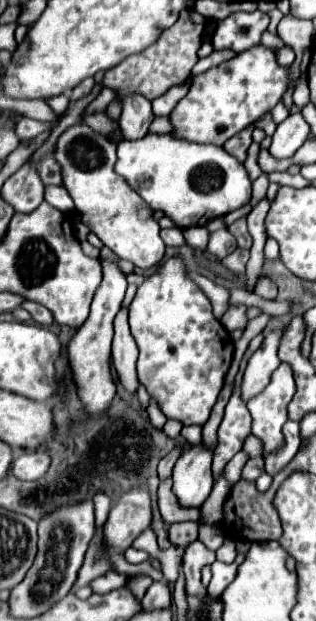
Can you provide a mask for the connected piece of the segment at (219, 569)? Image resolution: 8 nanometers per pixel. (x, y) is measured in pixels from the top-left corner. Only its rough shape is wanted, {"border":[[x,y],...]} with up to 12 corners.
{"border":[[238,553],[235,562],[211,564],[209,600],[219,600],[227,584],[235,578],[235,570],[245,560]]}

